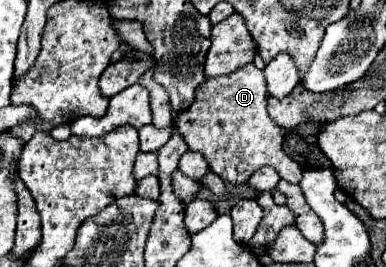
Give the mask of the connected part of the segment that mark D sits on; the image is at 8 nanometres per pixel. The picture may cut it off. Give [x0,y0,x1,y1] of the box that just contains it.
[175,64,301,184]

